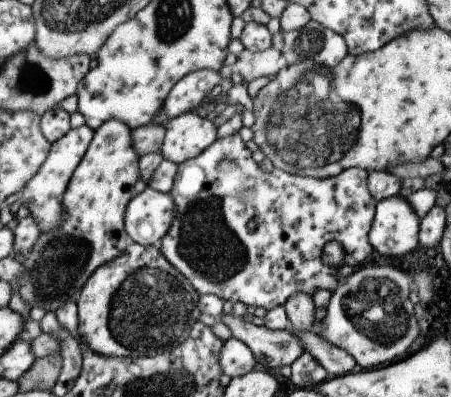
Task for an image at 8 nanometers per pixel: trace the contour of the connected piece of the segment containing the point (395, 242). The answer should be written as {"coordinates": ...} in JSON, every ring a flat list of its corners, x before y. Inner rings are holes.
{"coordinates":[[398,194,380,199,368,231,368,240,378,255,401,257,418,245,419,218,409,202]]}

